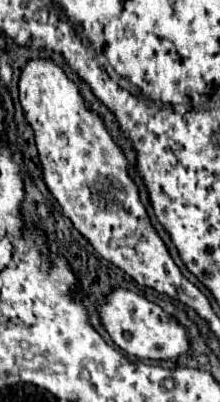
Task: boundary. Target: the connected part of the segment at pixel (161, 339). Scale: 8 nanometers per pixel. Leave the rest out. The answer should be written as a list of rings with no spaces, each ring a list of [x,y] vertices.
[[[116,288],[112,290],[104,304],[100,306],[100,318],[110,334],[110,338],[128,354],[136,358],[150,360],[172,360],[190,350],[192,342],[188,330],[170,314],[166,314],[158,304],[148,302],[144,296]]]

